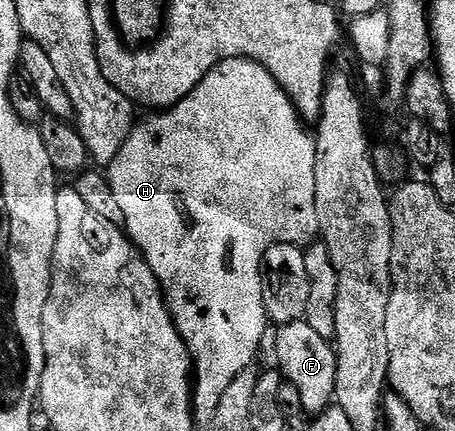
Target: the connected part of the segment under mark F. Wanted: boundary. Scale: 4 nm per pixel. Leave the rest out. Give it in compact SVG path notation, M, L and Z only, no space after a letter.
M295 321L281 325L276 332L276 361L283 380L298 387L302 395L304 413L315 415L323 413L333 404L336 395L336 351L329 338L318 335L307 321Z

